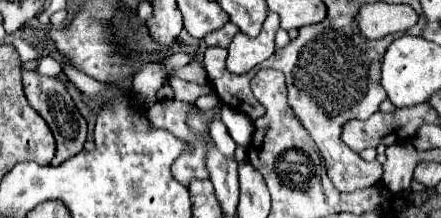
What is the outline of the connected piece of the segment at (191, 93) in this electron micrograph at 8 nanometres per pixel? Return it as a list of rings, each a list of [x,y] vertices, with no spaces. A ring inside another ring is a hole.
[[[172,79],[170,85],[172,85],[172,89],[174,89],[176,99],[178,99],[178,101],[184,101],[184,103],[194,103],[200,95],[210,95],[210,93],[214,93],[214,89],[210,87],[210,83],[198,85],[198,83],[182,81],[182,79]]]

